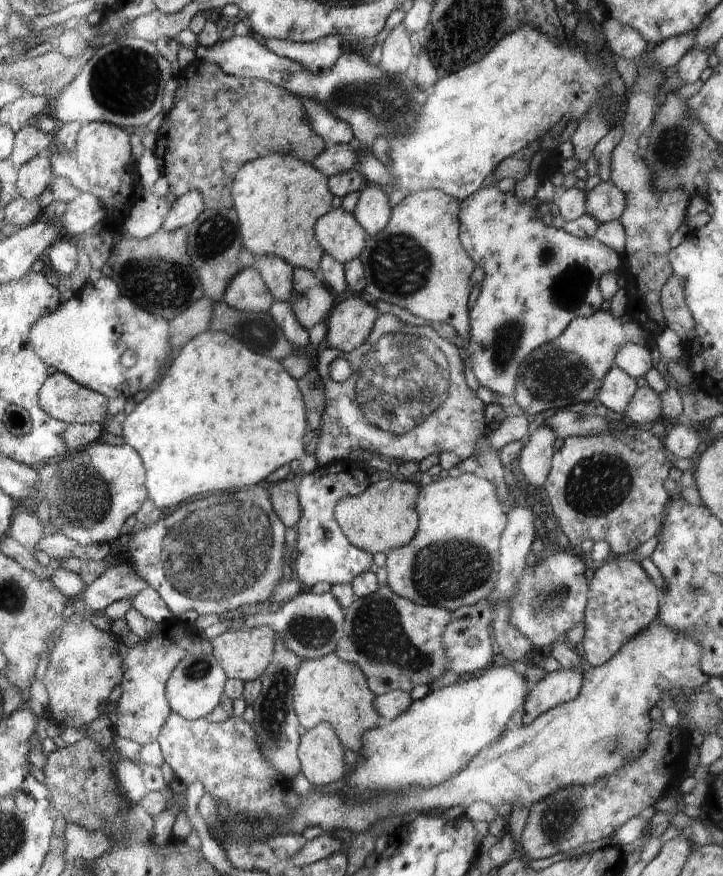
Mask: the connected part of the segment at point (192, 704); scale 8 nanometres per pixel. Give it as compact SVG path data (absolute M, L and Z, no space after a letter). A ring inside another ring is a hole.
M202 652L185 656L174 668L165 682L165 695L172 712L188 720L196 720L208 715L220 704L225 692L226 673L212 652Z

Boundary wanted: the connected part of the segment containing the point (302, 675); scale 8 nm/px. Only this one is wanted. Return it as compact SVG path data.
M335 652L300 662L293 686L293 709L299 724L310 730L328 721L336 728L345 747L360 753L364 749L364 734L381 723L376 707L372 706L376 695L370 692L364 672L357 664L342 660Z

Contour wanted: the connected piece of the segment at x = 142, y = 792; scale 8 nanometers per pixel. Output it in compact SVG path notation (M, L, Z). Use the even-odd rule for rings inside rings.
M122 757L114 758L115 772L120 784L120 789L133 804L139 804L144 796L151 792L144 778L141 777L141 769L136 762Z

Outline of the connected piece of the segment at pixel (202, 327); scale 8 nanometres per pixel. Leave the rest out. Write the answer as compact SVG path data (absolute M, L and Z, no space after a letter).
M202 296L192 308L185 310L180 318L170 320L169 343L179 349L195 336L208 330L213 314L213 300Z

